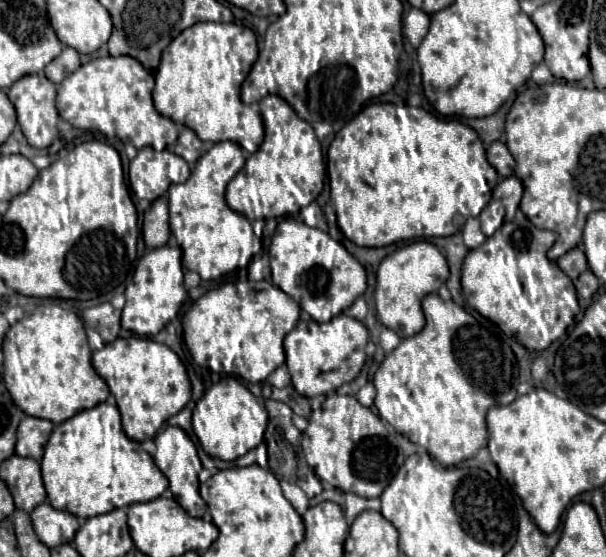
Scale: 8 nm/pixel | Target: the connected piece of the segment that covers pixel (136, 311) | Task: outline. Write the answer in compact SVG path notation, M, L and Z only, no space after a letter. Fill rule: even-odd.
M161 246L147 252L133 274L131 286L125 290L125 308L121 316L121 326L139 336L155 336L167 322L171 322L183 302L187 300L187 290L183 286L183 266L179 246Z

